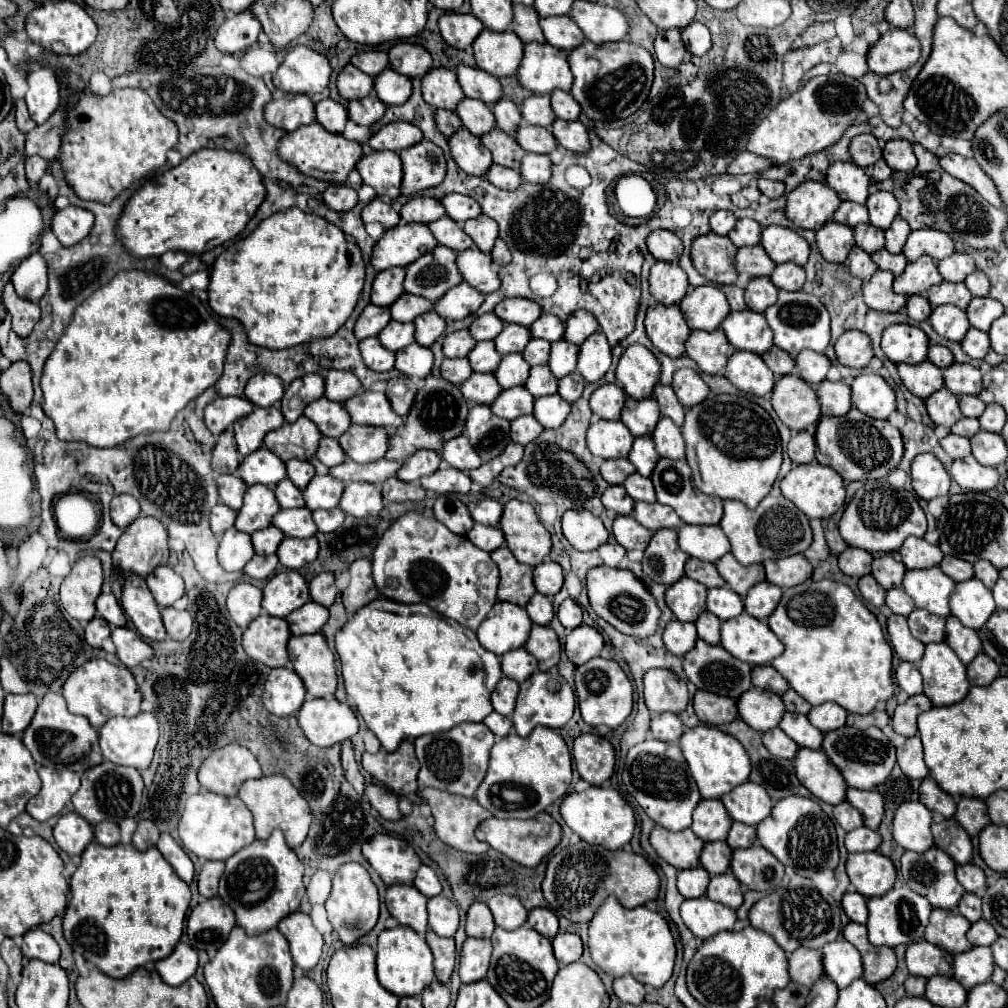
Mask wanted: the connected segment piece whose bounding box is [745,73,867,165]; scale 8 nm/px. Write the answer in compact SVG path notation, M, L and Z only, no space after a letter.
M841 73L809 79L797 93L779 101L779 105L755 127L745 151L771 159L773 165L783 165L831 147L841 139L843 131L853 125L865 99L863 83Z

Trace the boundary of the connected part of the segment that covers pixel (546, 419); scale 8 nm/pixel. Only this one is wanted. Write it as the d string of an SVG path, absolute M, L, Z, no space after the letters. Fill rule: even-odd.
M557 393L555 395L547 395L547 397L539 397L535 399L535 409L533 409L533 417L545 427L545 429L555 429L561 427L565 417L569 415L571 405L567 401L563 401Z

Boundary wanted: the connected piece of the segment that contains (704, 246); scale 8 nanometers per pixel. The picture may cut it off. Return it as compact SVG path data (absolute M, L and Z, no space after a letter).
M705 233L691 243L691 261L695 269L717 285L731 285L737 279L735 269L735 245L729 237Z

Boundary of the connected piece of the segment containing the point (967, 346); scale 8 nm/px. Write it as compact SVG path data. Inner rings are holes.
M969 329L965 339L961 341L963 351L971 357L971 359L983 359L989 351L989 335L979 331L979 329Z

